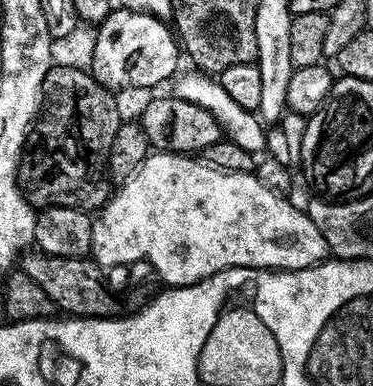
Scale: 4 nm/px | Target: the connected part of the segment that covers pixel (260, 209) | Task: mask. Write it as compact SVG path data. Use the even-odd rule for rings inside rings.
M153 152L141 163L141 167L136 170L130 178L124 179L120 183L117 195L110 197L105 205L100 207L99 213L93 218L93 248L91 257L98 266L110 268L109 266L125 266L128 262L150 262L157 269L159 277L165 281L166 287L190 286L199 280L209 278L215 272L235 268L236 266L246 266L256 270L302 270L308 266L316 266L317 263L326 261L329 254L329 246L323 240L323 232L315 228L315 224L309 219L308 213L297 206L292 206L288 202L284 193L277 193L269 186L257 178L256 173L240 174L239 172L227 172L220 170L217 166L211 166L208 162L197 156L187 154L171 154L168 152Z

